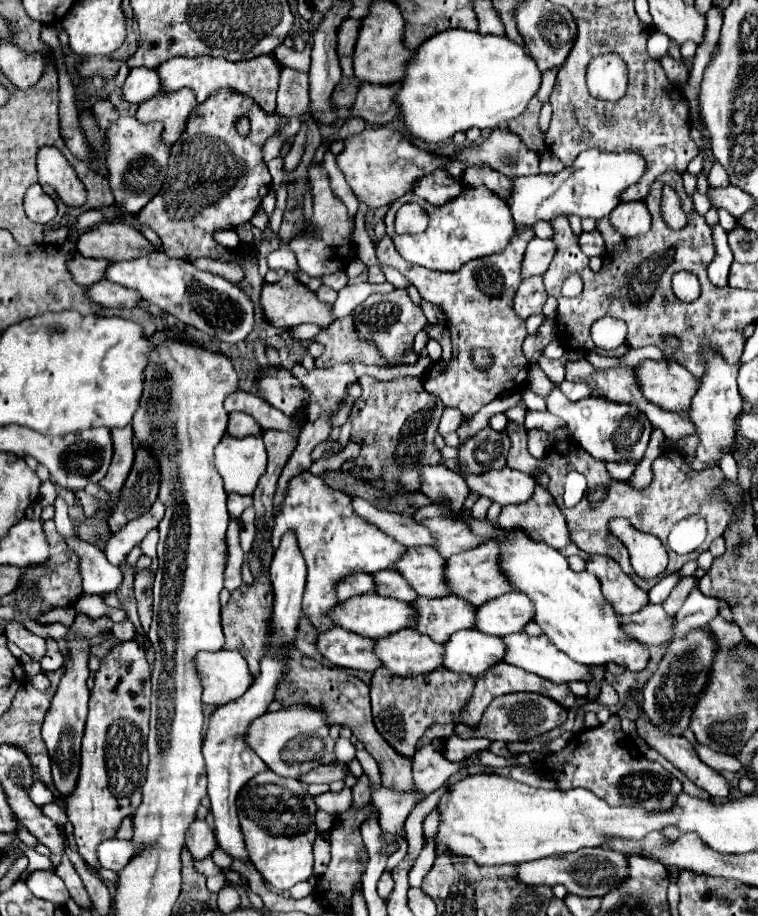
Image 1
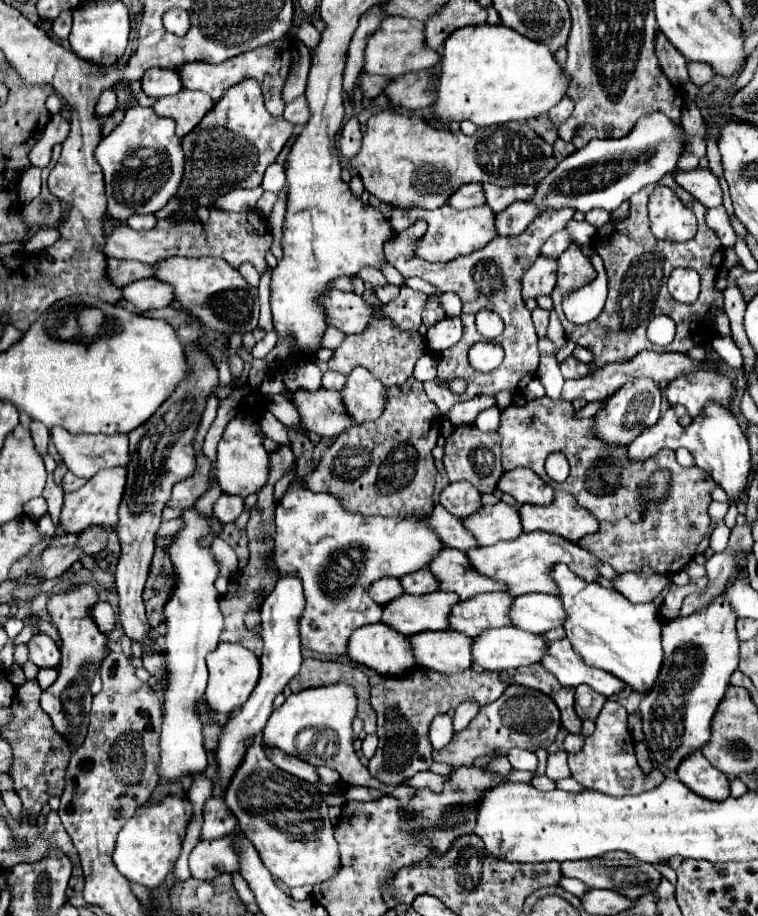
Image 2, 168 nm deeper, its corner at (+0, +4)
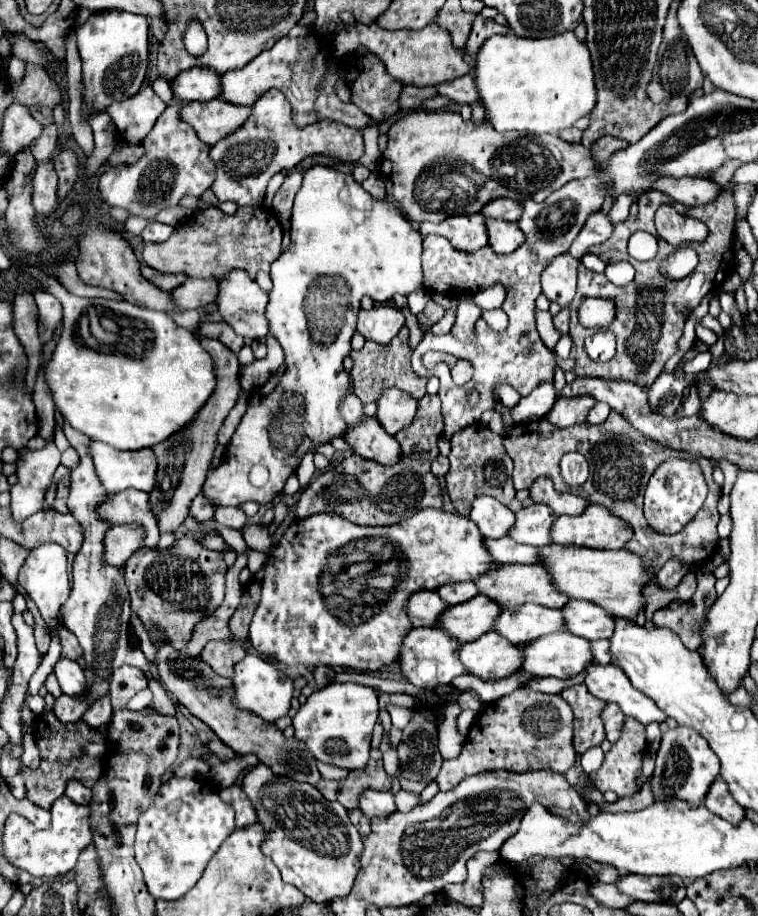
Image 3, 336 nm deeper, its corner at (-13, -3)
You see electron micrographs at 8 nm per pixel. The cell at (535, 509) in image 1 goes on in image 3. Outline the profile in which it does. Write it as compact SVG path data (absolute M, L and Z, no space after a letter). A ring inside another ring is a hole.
M592 503L578 517L560 515L552 525L552 539L564 547L622 549L632 539L632 527L612 515L604 505Z

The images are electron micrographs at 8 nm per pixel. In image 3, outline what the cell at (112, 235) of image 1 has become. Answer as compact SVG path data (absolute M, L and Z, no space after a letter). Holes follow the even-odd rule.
M208 207L202 209L198 213L194 213L190 217L190 221L180 223L168 241L164 243L146 243L144 245L144 261L160 271L160 273L186 273L188 277L224 277L228 271L232 269L242 269L250 275L250 279L256 279L258 271L270 271L270 263L280 255L280 245L282 245L282 237L280 237L280 223L278 217L274 215L274 211L266 209L266 207L240 207L234 215L226 215L222 213L218 207Z

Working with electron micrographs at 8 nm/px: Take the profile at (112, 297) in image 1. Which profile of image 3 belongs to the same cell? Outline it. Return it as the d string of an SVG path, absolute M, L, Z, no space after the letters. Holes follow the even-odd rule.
M186 279L180 287L172 291L176 305L186 311L186 309L200 309L208 303L216 301L216 291L218 291L218 279Z

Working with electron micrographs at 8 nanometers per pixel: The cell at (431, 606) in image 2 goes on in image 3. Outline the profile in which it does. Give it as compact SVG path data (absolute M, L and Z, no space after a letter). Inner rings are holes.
M476 595L476 599L448 607L440 617L438 627L446 629L458 641L468 643L470 639L478 639L486 631L492 631L494 619L500 615L500 611L502 607L496 601L488 599L486 595Z

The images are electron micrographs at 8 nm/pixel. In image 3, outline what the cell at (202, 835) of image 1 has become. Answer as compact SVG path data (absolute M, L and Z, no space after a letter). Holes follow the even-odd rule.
M234 785L230 789L232 789L230 797L236 797L232 801L232 807L236 811L236 827L246 827L246 825L256 823L256 811L254 811L250 799L244 795L244 791L238 785Z

